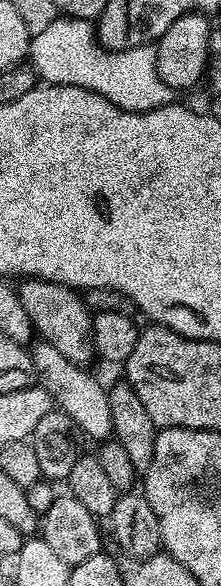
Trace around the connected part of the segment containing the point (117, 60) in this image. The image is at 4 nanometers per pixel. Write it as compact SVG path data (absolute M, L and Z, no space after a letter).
M55 17L30 39L34 73L43 83L91 90L116 104L116 108L128 112L142 114L146 110L171 105L172 92L156 72L156 49L153 45L111 52L100 45L95 23L91 19Z

